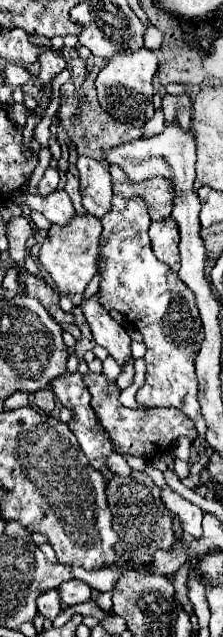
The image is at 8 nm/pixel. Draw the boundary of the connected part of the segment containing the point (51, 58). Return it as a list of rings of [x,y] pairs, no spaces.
[[[51,47],[41,51],[39,63],[41,63],[41,71],[39,71],[39,77],[37,77],[37,87],[41,87],[41,89],[49,89],[53,77],[67,67],[63,55],[59,51],[51,49]]]

